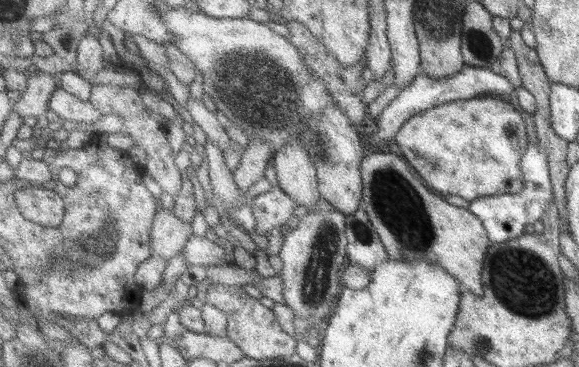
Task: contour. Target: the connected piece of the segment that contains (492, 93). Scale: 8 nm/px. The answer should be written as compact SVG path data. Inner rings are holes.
M466 66L462 72L450 76L448 79L435 79L419 75L412 84L403 89L398 98L391 102L384 112L377 118L372 126L363 131L365 148L370 153L378 153L390 140L394 140L402 125L416 114L430 110L441 104L455 100L470 100L478 97L507 97L512 90L516 90L511 81L501 75L495 74L491 69Z

